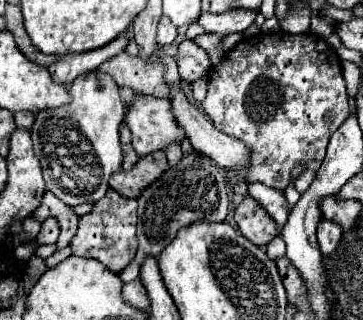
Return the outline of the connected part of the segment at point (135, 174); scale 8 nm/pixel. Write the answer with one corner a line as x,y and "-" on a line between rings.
164,151
148,153
140,157
130,171
122,171
122,169
116,171
110,177
110,187
120,191
120,195
136,199
142,193
142,189
156,179
156,175
162,175
162,171
166,171
166,167
168,167
168,161

